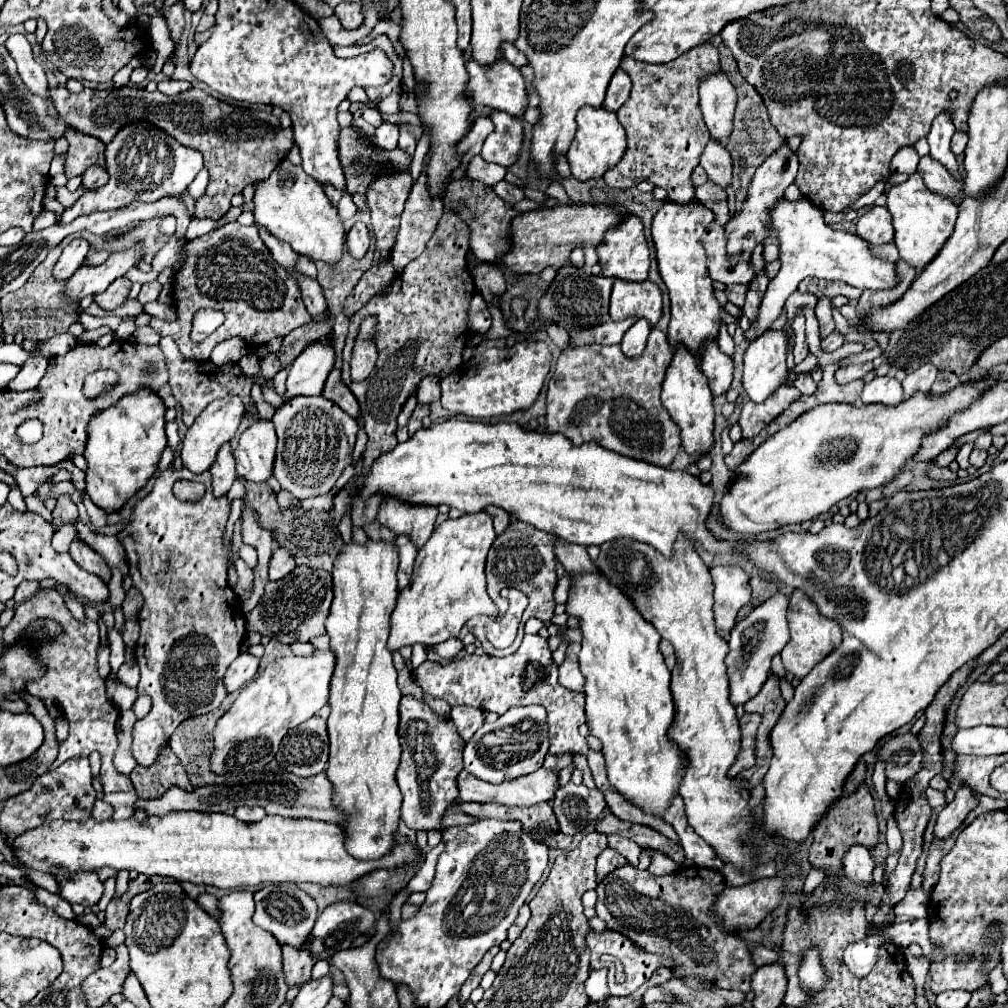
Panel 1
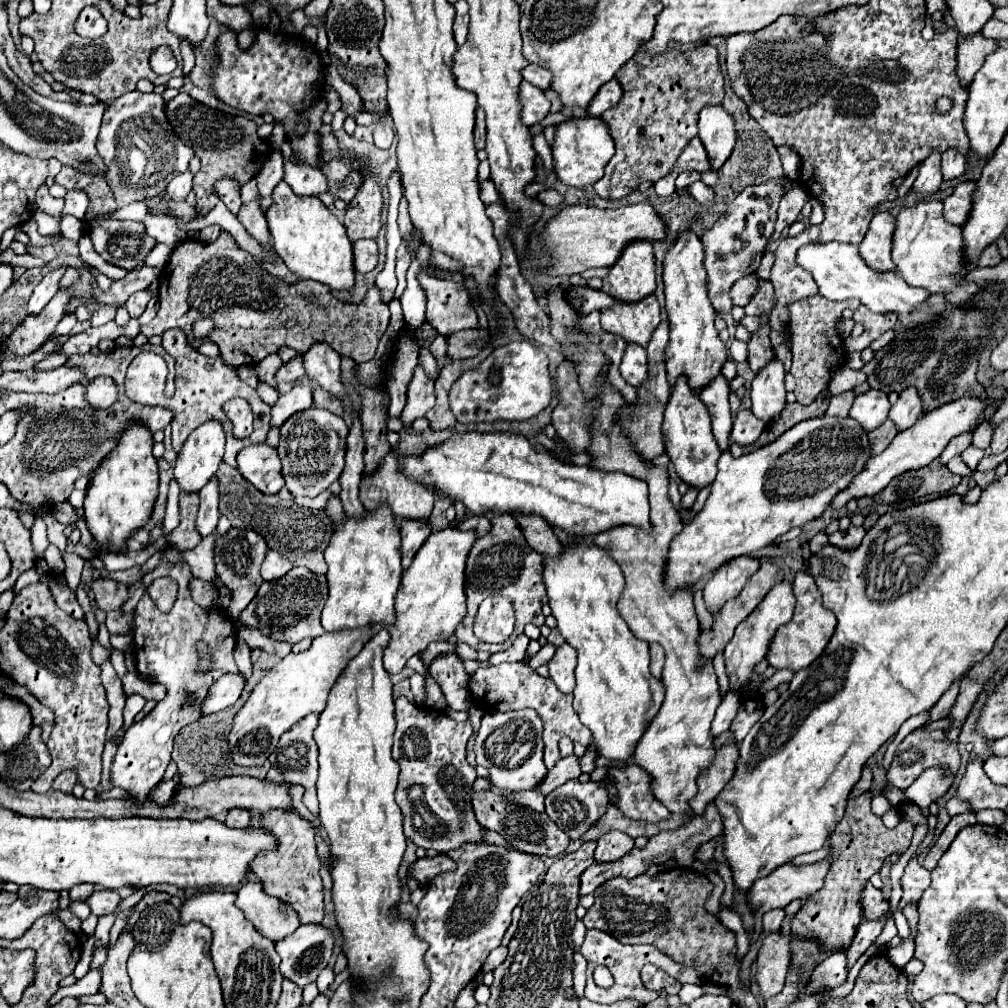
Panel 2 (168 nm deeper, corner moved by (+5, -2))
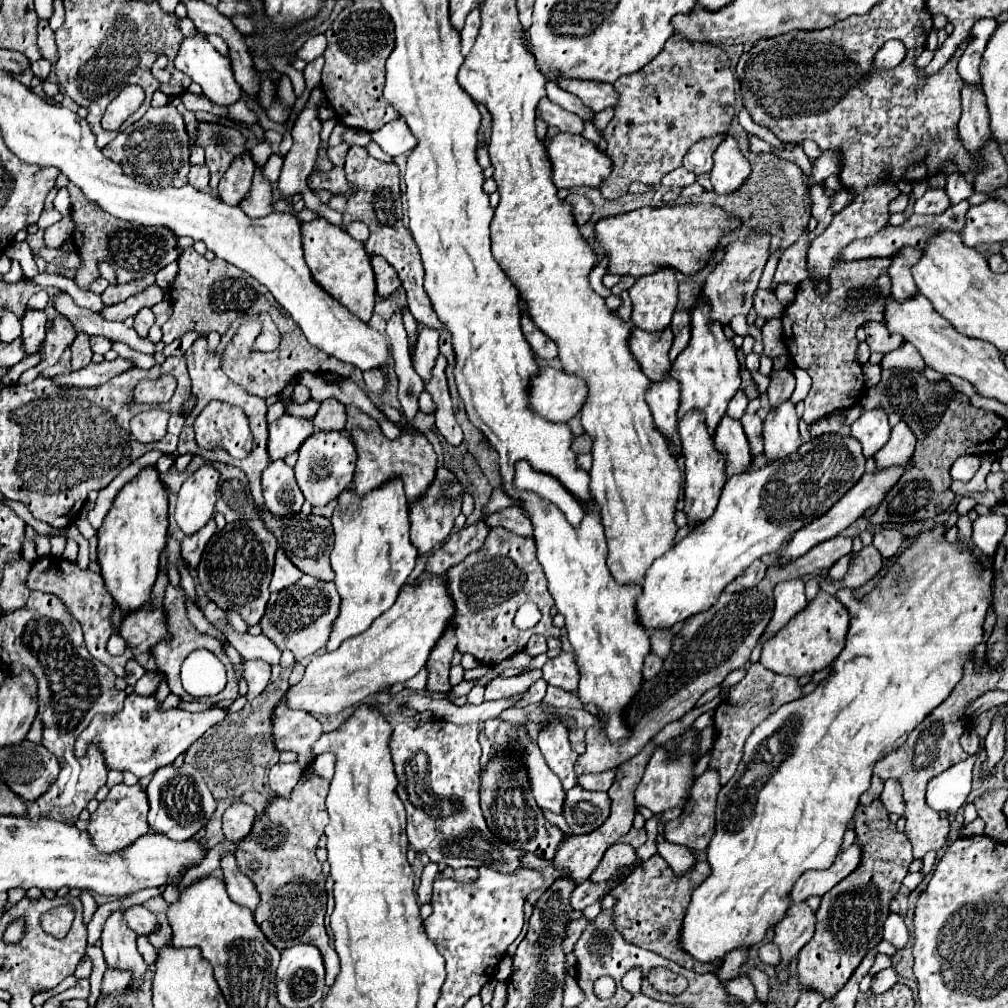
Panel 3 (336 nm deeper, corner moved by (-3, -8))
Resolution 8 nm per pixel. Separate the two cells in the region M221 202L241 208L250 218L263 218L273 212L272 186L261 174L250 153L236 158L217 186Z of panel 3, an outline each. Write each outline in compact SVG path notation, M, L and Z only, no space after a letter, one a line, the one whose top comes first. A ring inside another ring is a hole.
M247 152L243 157L236 158L219 181L217 186L219 200L229 206L240 207L240 203L243 203L246 194L250 191L256 169L257 165L253 162L250 153Z
M257 167L252 179L252 186L246 194L243 203L240 203L243 210L250 218L263 218L273 212L272 186L261 174L261 167Z

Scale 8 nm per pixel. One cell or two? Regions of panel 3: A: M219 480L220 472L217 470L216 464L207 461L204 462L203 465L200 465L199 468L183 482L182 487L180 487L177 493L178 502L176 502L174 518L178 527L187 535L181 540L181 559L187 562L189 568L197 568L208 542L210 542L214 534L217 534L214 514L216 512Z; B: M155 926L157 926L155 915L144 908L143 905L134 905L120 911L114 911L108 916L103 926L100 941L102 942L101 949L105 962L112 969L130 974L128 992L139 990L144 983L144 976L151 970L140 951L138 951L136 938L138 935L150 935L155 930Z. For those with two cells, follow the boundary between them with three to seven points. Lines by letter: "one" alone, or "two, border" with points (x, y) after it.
A: two, border (213, 517), (195, 532), (187, 535)
B: two, border (123, 909), (121, 915), (123, 921), (138, 934)

